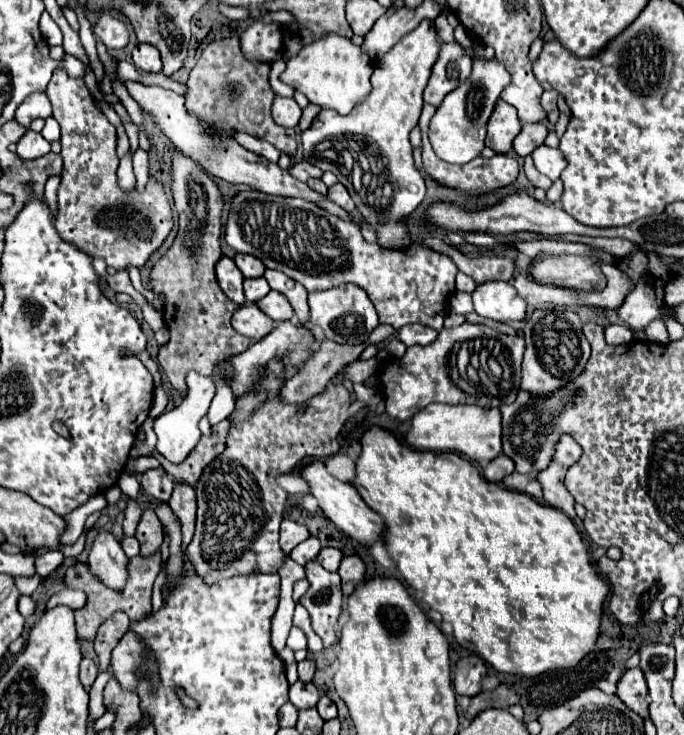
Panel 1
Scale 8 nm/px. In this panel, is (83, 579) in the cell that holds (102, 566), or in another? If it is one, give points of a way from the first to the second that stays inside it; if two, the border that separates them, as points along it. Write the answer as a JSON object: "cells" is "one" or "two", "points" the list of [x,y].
{"cells":"two","points":[[88,563],[90,570],[97,576],[97,579],[100,579],[105,585],[113,589],[122,589],[122,586],[125,586],[129,572],[129,558]]}

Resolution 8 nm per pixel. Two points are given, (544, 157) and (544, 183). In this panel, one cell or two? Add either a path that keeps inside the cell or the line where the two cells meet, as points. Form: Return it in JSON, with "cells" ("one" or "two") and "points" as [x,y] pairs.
{"cells":"two","points":[[531,156],[533,158],[535,167],[543,175],[546,175],[550,180],[552,180],[552,182]]}

